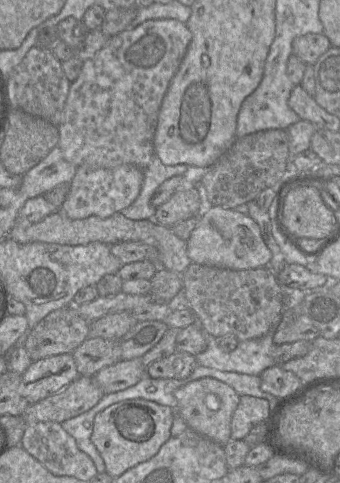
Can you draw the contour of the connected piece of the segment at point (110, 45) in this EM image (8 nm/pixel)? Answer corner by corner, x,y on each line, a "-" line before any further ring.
153,19
147,20
135,28
128,28
110,38
109,42
91,59
85,60
78,78
72,82
68,97
65,102
62,121
58,126
59,143
64,158
78,167
84,168
114,168
123,164
132,164
140,169
146,169
155,155
154,134
157,127
158,116
163,98
169,84
176,74
192,41
192,32
185,23
177,19

